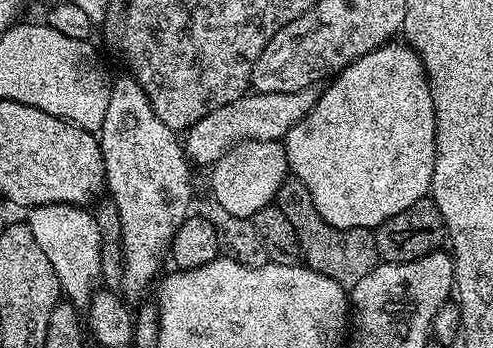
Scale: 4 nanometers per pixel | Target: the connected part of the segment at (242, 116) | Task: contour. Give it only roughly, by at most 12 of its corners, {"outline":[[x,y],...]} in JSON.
{"outline":[[318,85],[246,92],[184,131],[185,156],[209,168],[236,143],[272,142],[307,112]]}

